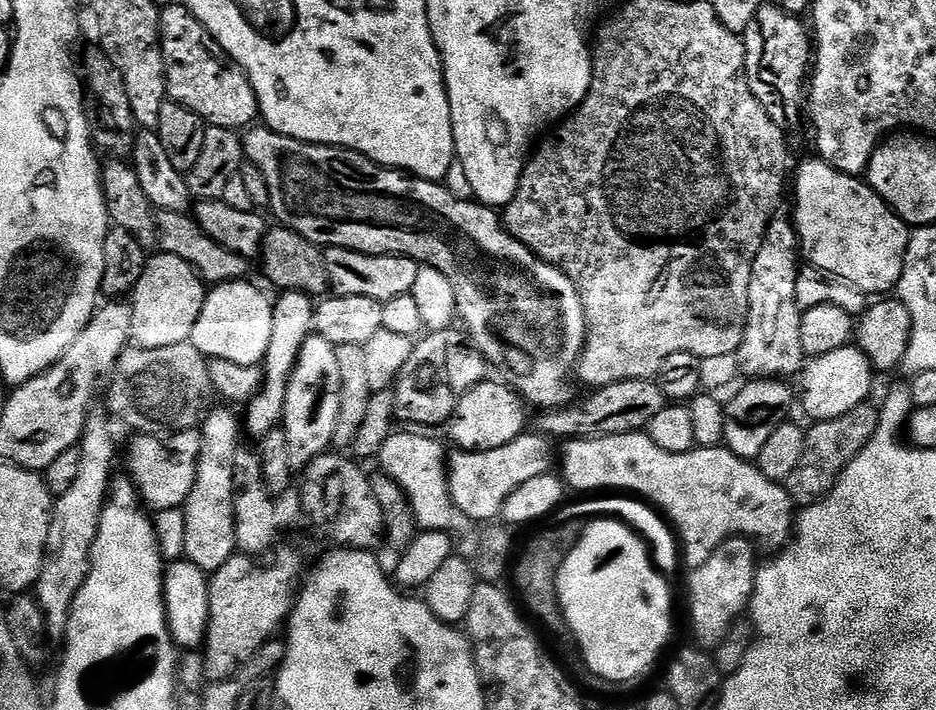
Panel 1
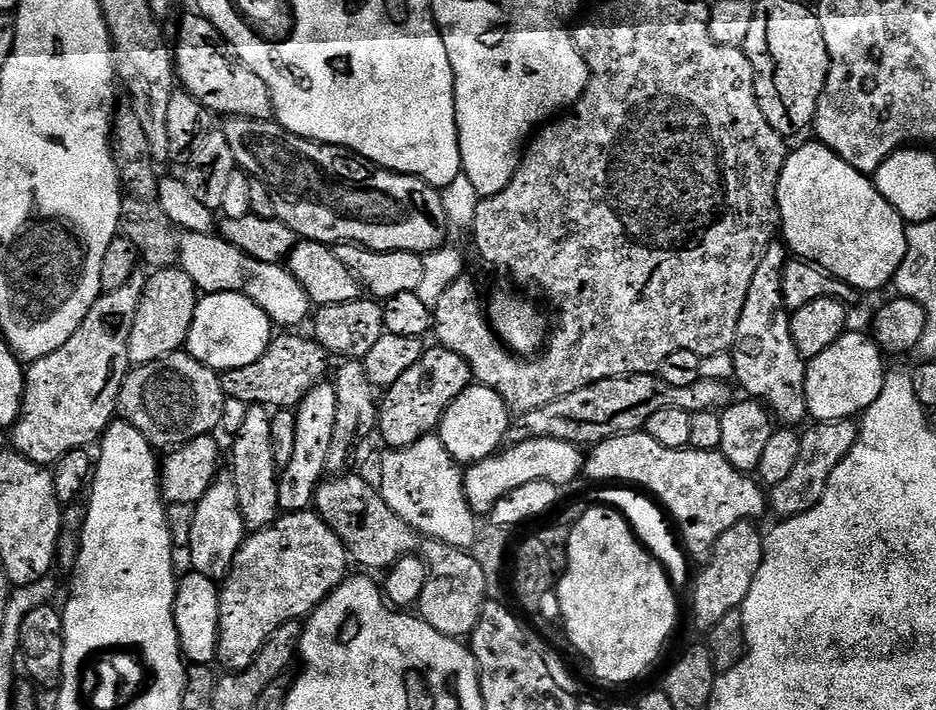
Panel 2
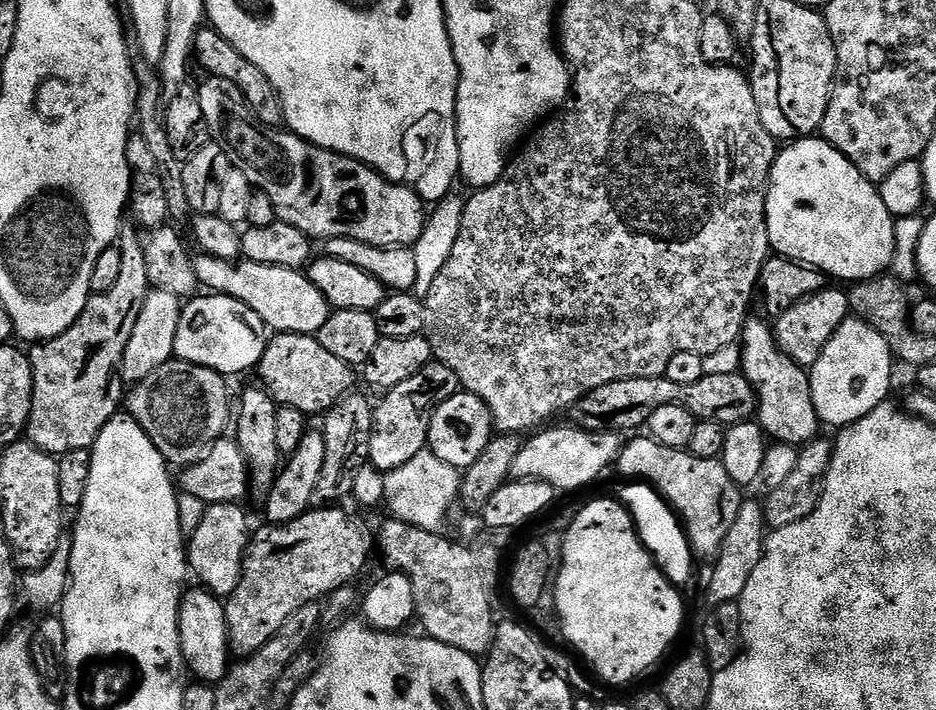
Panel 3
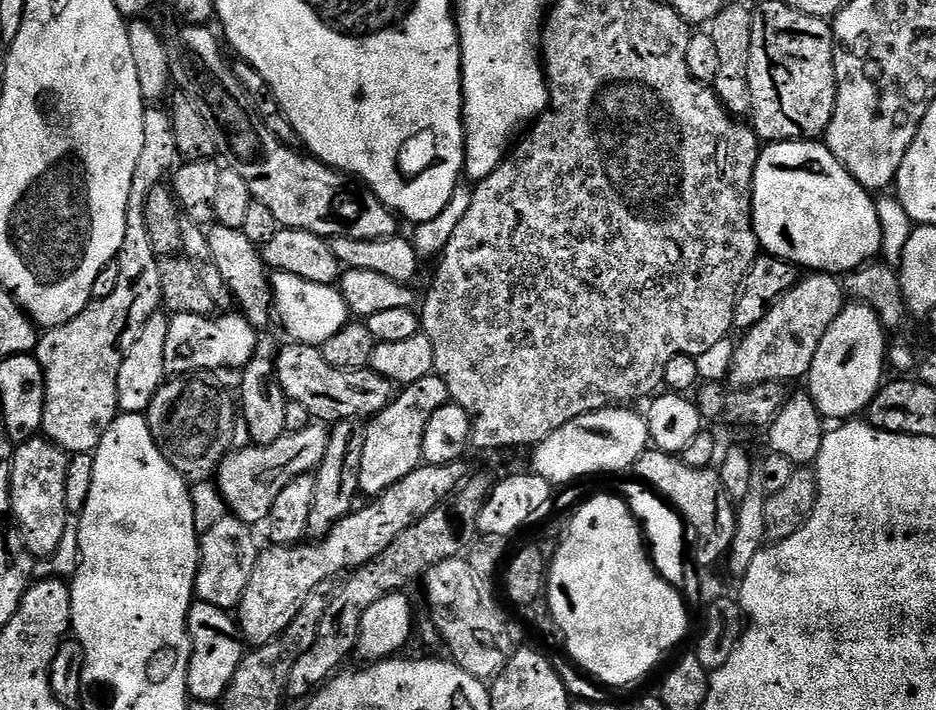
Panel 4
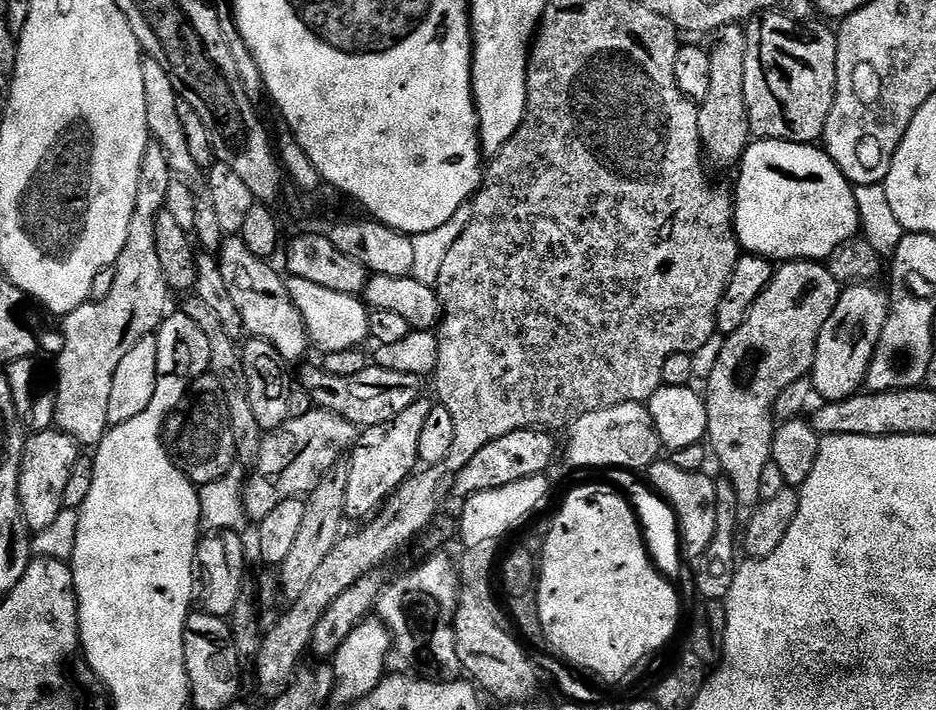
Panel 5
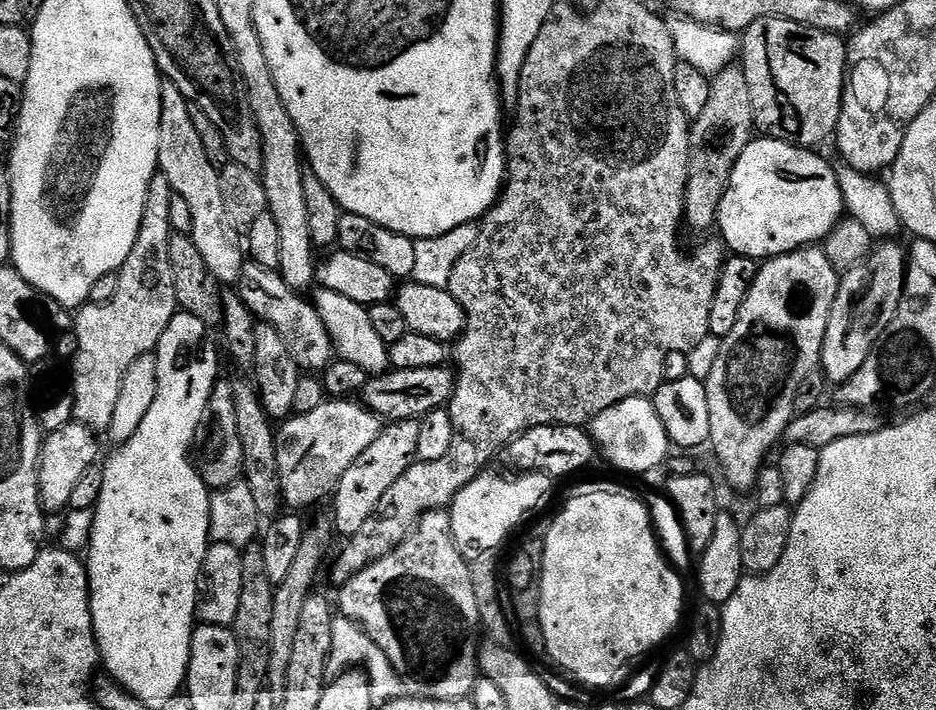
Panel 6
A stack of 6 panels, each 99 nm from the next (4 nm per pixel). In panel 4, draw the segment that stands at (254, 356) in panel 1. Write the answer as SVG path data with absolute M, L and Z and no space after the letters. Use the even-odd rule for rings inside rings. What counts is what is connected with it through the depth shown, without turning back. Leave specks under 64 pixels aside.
M177 311L168 321L166 369L180 374L200 374L205 371L203 368L243 369L257 355L258 332L243 314L228 315L232 314L220 314L213 318Z

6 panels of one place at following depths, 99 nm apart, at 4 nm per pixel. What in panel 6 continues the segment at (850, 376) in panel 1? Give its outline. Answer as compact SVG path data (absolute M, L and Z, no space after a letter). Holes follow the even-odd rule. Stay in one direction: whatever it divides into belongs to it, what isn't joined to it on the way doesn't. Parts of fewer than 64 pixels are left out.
M880 242L869 252L868 259L843 273L820 351L819 367L829 385L845 384L854 374L858 374L858 370L862 370L866 354L870 354L880 332L890 322L890 318L894 318L904 293L905 267L905 249L900 249L896 242Z

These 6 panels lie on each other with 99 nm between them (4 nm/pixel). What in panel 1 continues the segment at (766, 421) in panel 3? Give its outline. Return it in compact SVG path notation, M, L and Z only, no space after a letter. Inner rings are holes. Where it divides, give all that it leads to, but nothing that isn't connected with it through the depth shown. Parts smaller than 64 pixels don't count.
M774 218L762 238L762 246L754 258L754 270L750 274L750 306L746 318L746 330L742 334L742 346L736 351L741 373L748 378L799 377L804 371L806 357L802 350L802 313L796 301L798 274L802 267L802 249L800 236L796 233L795 223L791 219Z

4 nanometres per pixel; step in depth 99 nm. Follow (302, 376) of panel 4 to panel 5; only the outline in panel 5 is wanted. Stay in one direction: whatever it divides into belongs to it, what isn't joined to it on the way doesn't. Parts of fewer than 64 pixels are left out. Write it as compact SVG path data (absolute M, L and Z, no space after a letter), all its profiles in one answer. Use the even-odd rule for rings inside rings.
M370 366L357 376L331 376L323 367L308 368L304 372L302 386L312 394L317 409L333 412L346 418L357 429L373 428L389 424L402 410L414 406L414 402L425 399L425 377L414 374L398 374L398 370L386 370Z

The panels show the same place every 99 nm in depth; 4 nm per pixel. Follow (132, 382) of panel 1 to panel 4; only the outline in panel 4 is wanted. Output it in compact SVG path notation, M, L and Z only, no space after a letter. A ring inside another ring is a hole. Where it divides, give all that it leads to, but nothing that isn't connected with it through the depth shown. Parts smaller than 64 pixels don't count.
M176 374L165 379L154 394L146 413L146 423L158 450L189 482L208 482L225 456L233 451L232 439L238 428L238 408L234 396L223 392L200 374Z

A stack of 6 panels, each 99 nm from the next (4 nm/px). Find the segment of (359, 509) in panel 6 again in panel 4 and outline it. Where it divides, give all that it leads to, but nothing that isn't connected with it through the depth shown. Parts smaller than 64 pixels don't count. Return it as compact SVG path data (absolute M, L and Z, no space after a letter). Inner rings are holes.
M438 375L421 378L413 384L405 384L393 395L392 401L367 421L362 446L362 462L356 479L359 491L365 497L381 496L394 482L402 482L422 464L422 438L426 434L426 425L434 418L434 410L450 403L446 382Z

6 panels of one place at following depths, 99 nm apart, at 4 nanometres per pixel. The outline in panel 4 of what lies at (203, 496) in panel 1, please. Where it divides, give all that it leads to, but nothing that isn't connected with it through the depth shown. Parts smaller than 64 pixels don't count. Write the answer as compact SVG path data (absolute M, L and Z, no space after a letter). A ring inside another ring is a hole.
M225 514L222 522L210 526L199 537L200 568L196 572L195 599L201 604L218 606L225 610L239 609L240 599L250 582L250 574L256 565L258 547L251 536L249 525L243 524L231 514Z

